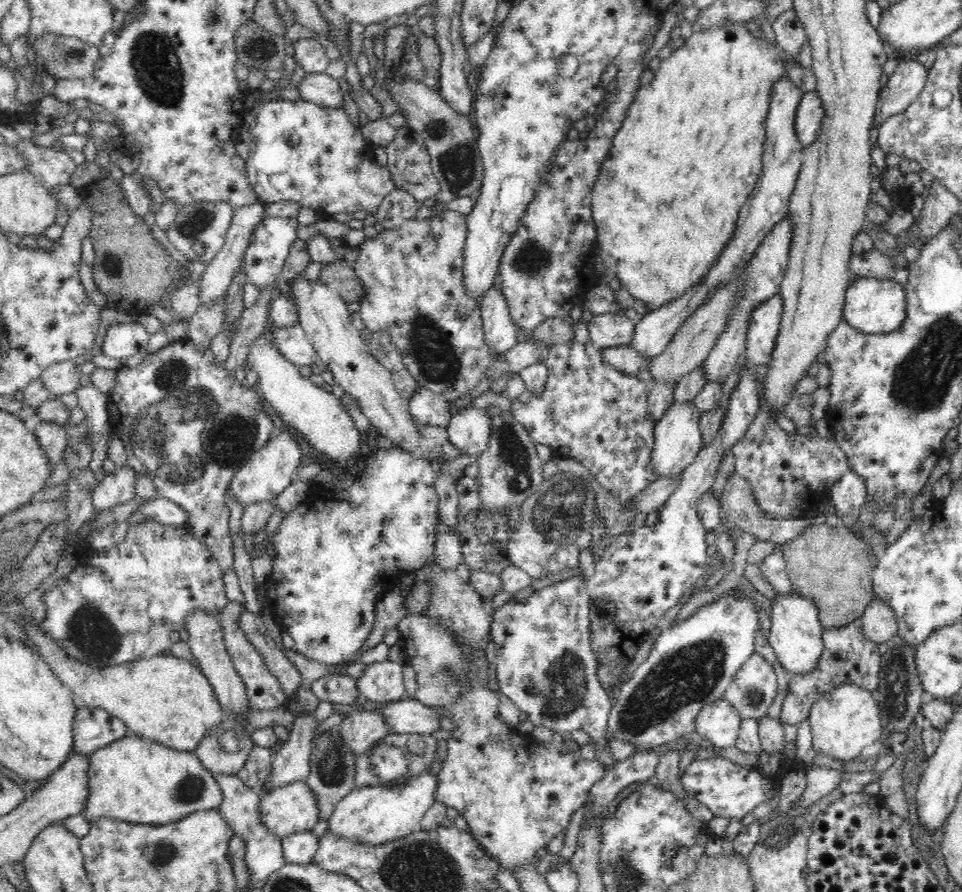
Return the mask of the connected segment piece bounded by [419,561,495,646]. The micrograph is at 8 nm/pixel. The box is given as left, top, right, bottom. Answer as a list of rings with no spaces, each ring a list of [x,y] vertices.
[[[434,561],[428,562],[419,575],[419,583],[428,585],[430,591],[430,598],[422,614],[428,618],[436,618],[436,622],[448,622],[448,626],[452,626],[451,634],[460,634],[460,638],[464,638],[468,646],[488,645],[487,638],[495,613],[492,607],[493,597],[480,594],[470,582],[461,579],[456,571],[444,569]]]

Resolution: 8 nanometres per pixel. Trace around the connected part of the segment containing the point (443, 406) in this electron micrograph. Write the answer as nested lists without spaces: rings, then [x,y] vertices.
[[[424,388],[409,400],[412,417],[420,426],[447,428],[451,420],[451,407],[451,402],[443,394]]]

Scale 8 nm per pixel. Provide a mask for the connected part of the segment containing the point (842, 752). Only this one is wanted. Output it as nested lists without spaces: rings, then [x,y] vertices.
[[[846,682],[826,692],[820,700],[816,700],[810,709],[811,734],[814,736],[816,752],[822,752],[826,757],[838,760],[838,762],[850,762],[858,757],[860,751],[879,740],[885,727],[881,722],[881,710],[873,697],[872,691],[866,690],[852,682]]]

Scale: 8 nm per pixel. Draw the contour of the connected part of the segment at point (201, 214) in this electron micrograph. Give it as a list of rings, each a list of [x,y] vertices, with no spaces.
[[[192,202],[180,208],[174,226],[168,230],[168,240],[189,260],[207,264],[223,249],[232,220],[231,202]]]

